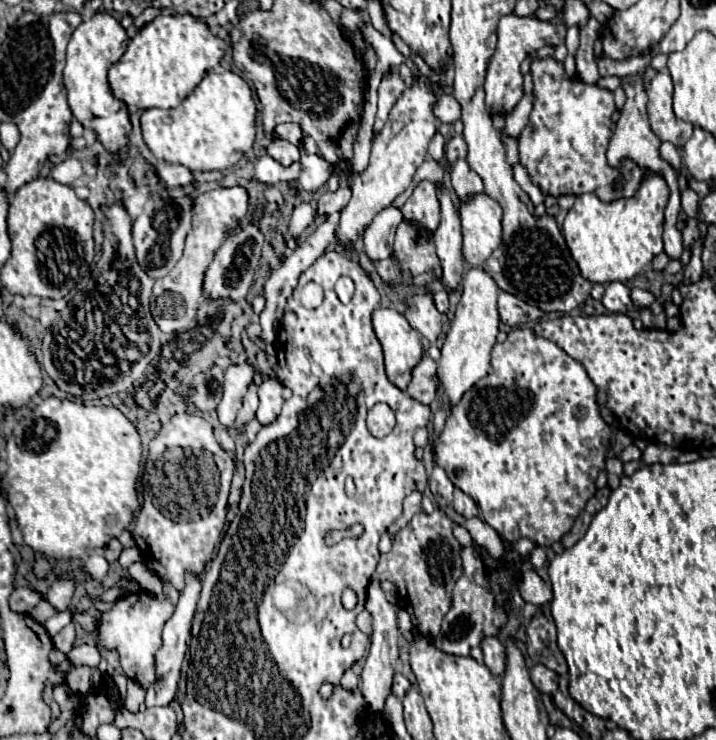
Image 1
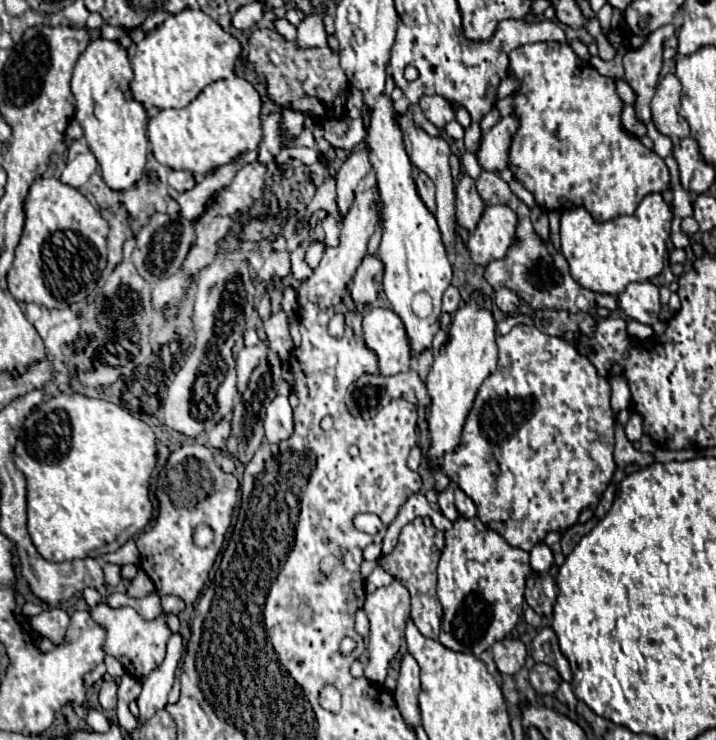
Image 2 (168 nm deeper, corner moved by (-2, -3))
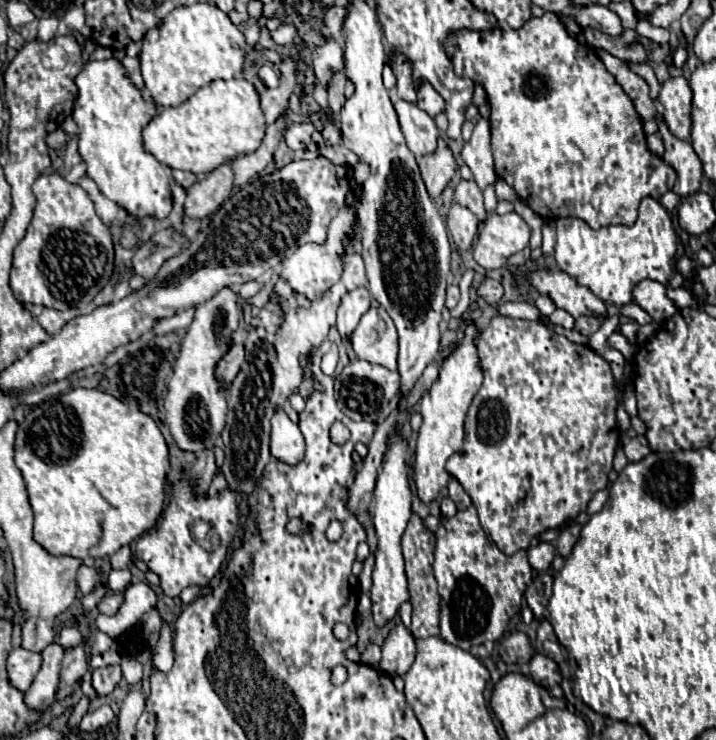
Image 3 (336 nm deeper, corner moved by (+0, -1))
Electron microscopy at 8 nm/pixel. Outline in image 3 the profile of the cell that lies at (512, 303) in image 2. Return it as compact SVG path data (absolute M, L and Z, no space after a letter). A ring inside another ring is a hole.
M486 278L486 280L480 284L478 294L480 294L482 298L486 298L486 302L488 302L488 304L492 304L492 306L494 306L494 304L498 304L498 302L502 300L502 296L504 296L504 288L502 288L502 284L500 284L500 282Z

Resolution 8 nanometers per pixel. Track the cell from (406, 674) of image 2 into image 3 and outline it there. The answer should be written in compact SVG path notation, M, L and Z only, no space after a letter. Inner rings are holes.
M394 626L382 646L382 660L380 660L382 672L392 678L404 676L410 670L414 656L416 644L410 630L406 630L404 626Z

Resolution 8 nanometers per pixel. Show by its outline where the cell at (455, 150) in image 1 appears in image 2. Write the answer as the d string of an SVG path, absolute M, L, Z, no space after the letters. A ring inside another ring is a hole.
M464 152L464 156L462 156L462 168L464 168L464 172L470 176L470 178L478 178L480 176L480 172L482 172L482 168L478 166L478 160L476 160L476 156L472 154L472 152Z

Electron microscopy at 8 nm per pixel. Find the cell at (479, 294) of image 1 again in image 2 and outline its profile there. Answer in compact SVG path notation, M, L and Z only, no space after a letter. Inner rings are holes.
M480 292L472 294L472 300L460 308L448 332L448 342L442 346L440 356L436 356L434 364L430 366L430 374L426 378L426 388L430 394L430 410L428 410L428 430L430 430L430 446L428 446L428 466L436 470L442 466L444 454L454 452L460 446L462 428L466 416L472 408L472 402L478 394L480 384L488 374L494 372L498 362L498 348L496 348L496 322L492 312L482 308L484 300Z

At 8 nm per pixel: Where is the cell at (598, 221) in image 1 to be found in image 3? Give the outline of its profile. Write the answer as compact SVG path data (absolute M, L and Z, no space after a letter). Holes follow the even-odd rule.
M652 196L642 198L640 214L634 226L604 226L592 230L580 218L556 220L556 262L558 268L590 288L608 304L624 306L632 302L632 288L640 280L658 280L668 284L672 260L676 254L676 232L666 208Z

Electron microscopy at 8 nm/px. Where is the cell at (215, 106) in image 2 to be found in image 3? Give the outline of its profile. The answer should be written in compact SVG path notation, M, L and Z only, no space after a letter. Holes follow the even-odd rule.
M244 78L214 80L176 108L164 108L142 130L144 148L158 160L176 170L208 174L240 154L254 152L266 132L264 114L256 88Z

